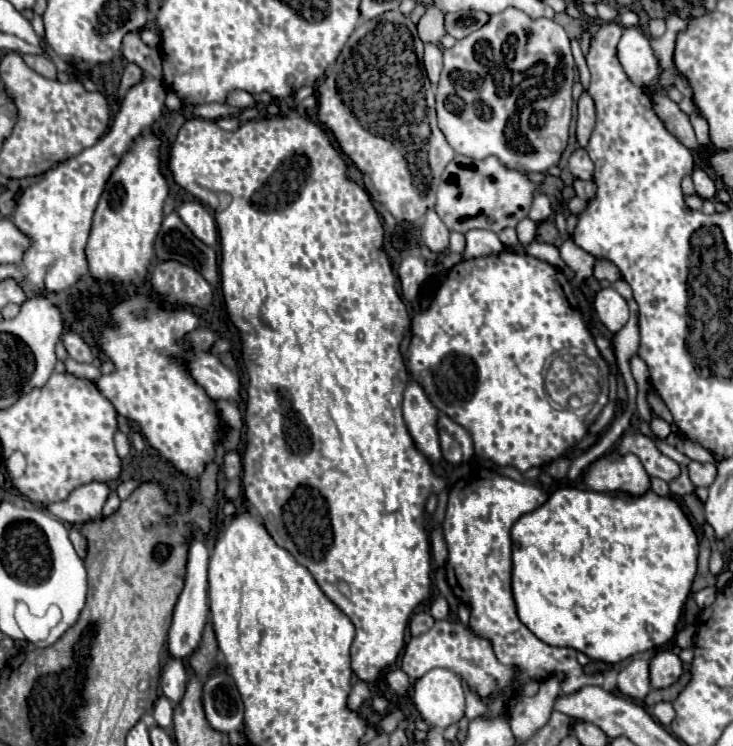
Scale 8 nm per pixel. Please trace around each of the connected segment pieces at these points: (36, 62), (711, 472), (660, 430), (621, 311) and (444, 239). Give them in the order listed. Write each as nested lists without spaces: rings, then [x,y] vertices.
[[[23,54],[23,60],[29,68],[33,68],[37,74],[49,78],[49,80],[57,80],[57,68],[51,60],[47,60],[45,56],[29,56],[29,54]]]
[[[691,462],[689,464],[689,478],[695,486],[709,488],[711,482],[715,480],[715,474],[717,474],[715,464],[701,464],[701,462]]]
[[[653,416],[653,418],[651,418],[651,430],[653,430],[657,436],[661,436],[661,438],[667,438],[669,432],[671,432],[669,424],[667,424],[663,418],[659,418],[659,416]]]
[[[603,288],[603,290],[597,292],[595,302],[593,302],[593,310],[595,310],[595,316],[599,318],[599,322],[611,334],[619,332],[627,324],[627,320],[629,320],[627,302],[613,288]]]
[[[433,210],[427,212],[425,216],[421,238],[423,238],[423,244],[435,254],[443,254],[449,248],[449,230],[447,226],[443,226],[441,218]]]

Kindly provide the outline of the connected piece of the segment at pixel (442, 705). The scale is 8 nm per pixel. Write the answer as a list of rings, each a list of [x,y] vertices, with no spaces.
[[[433,668],[415,682],[415,706],[421,718],[437,728],[447,728],[461,720],[465,712],[465,692],[461,678],[447,668]]]

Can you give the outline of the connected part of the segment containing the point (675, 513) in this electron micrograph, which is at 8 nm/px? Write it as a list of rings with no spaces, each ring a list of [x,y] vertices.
[[[559,488],[549,496],[549,500],[539,506],[539,510],[523,514],[515,526],[511,528],[511,540],[513,540],[513,596],[517,604],[517,614],[521,622],[543,642],[551,646],[569,646],[583,654],[587,654],[593,660],[603,660],[609,664],[617,664],[637,652],[653,650],[657,646],[663,646],[669,642],[677,632],[677,622],[681,618],[683,604],[689,596],[691,582],[694,581],[697,572],[699,554],[699,540],[697,534],[681,510],[679,502],[667,496],[657,496],[653,490],[647,490],[641,496],[631,494],[605,494],[605,492],[593,492],[583,488]]]

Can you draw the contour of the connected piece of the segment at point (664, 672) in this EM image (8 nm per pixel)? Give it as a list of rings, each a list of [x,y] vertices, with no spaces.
[[[669,650],[657,652],[649,662],[651,662],[651,686],[653,688],[671,686],[673,682],[677,682],[677,678],[683,672],[679,656]]]

